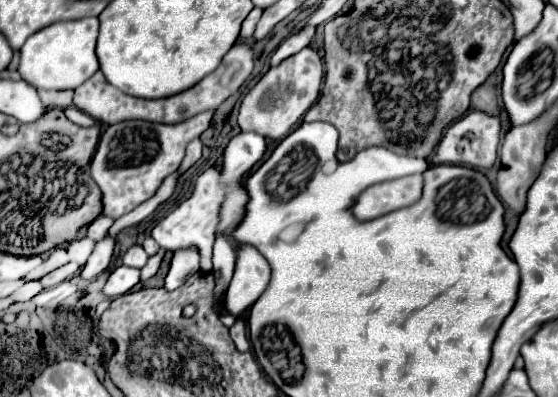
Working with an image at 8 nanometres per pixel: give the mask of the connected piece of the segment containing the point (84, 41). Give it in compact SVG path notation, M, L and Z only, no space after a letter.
M97 17L51 23L39 29L37 33L33 33L33 37L29 37L29 41L25 41L25 45L19 51L21 61L17 71L21 73L21 79L33 85L35 89L77 89L99 69L99 61L95 55L97 31Z

